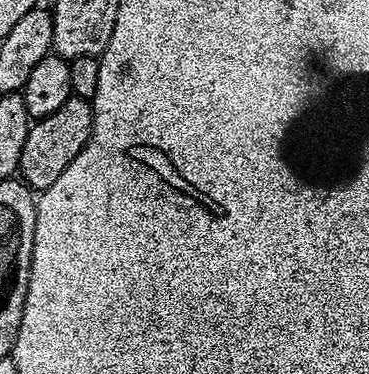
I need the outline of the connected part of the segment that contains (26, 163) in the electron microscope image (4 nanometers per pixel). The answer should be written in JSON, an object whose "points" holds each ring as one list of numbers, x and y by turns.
{"points":[[71,96,63,104,63,108,51,112,51,116,43,116,36,119,30,125,27,132,27,144,23,144,23,156,21,157,20,181,29,187,30,191,40,192,51,188,59,176,83,152,83,148,89,143,89,137,93,134,93,103,88,97,77,98]]}

